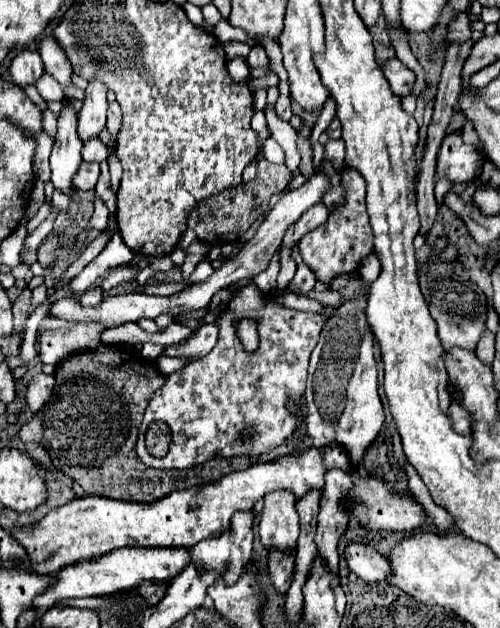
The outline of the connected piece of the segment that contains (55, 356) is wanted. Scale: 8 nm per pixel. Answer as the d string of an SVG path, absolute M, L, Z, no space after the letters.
M74 324L68 330L44 332L40 336L40 360L44 364L58 364L58 360L68 358L72 352L90 350L98 344L102 328L96 324Z

